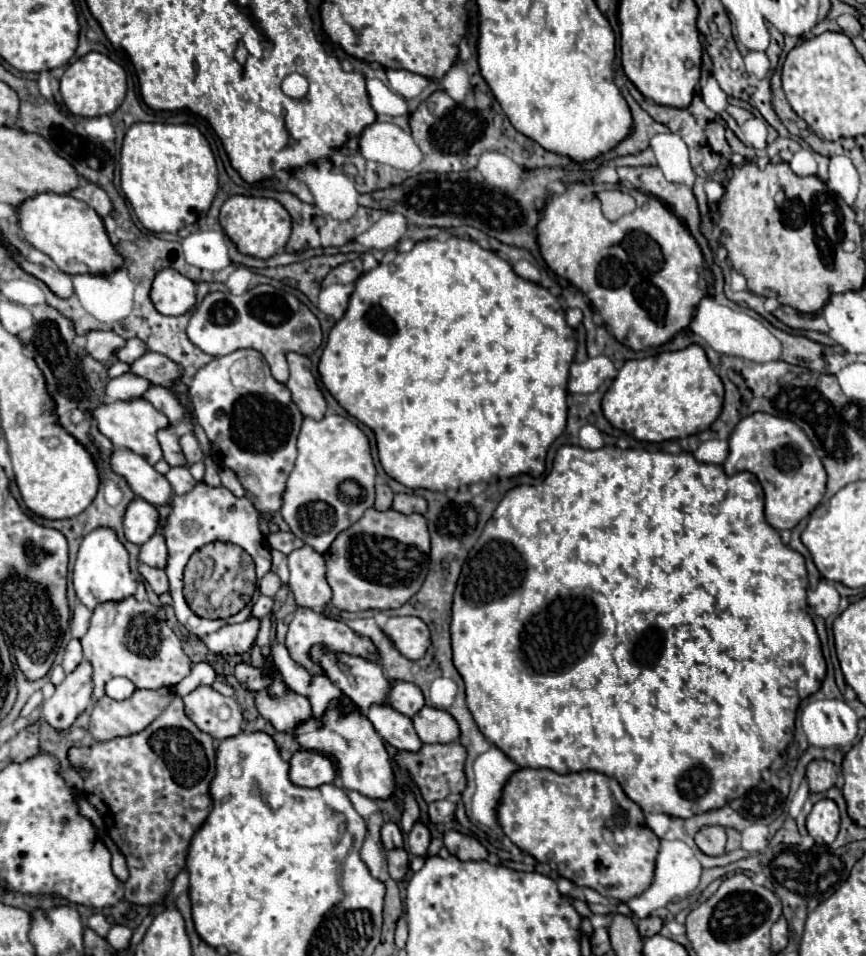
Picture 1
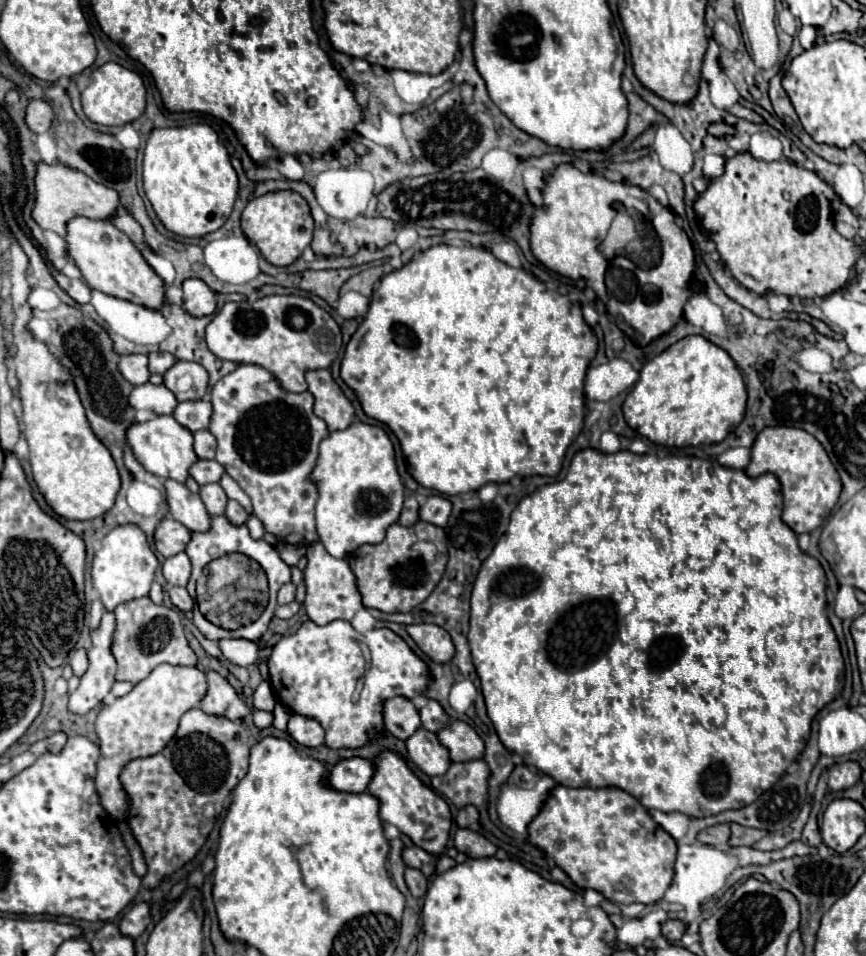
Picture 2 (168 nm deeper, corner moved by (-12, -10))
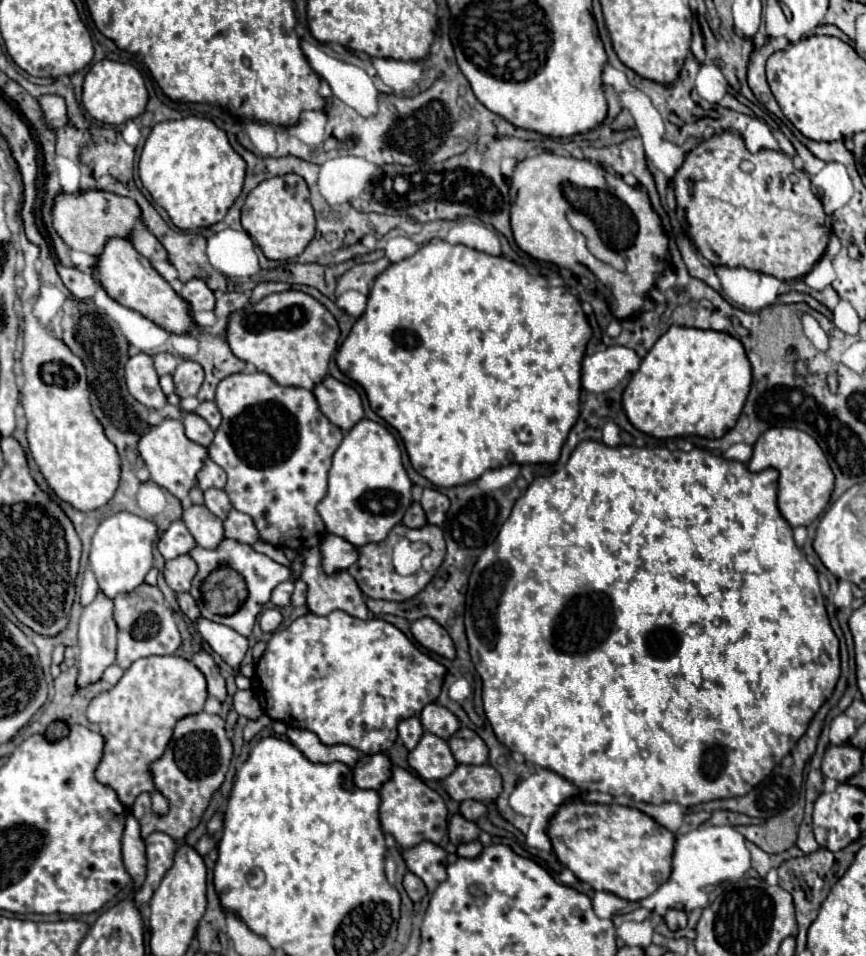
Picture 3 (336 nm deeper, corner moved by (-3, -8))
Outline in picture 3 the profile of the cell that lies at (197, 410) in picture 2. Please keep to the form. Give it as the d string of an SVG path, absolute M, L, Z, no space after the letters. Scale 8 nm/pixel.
M206 400L200 402L200 406L194 410L194 414L204 418L212 430L216 430L216 426L220 424L220 412L216 410L214 402L206 402Z

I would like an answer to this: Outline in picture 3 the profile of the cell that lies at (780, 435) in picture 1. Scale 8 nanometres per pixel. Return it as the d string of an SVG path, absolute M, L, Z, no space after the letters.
M768 428L756 440L752 458L748 462L748 468L752 472L762 472L766 468L776 468L780 472L780 478L778 478L778 510L792 528L808 526L812 520L816 520L822 514L822 510L830 502L830 494L832 494L832 488L834 488L834 474L828 466L828 460L824 456L824 452L816 444L816 440L808 434L804 434L802 430L796 430L796 428Z

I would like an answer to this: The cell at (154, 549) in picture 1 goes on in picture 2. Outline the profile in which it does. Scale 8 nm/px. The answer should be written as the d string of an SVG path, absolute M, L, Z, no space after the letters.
M179 552L171 558L165 560L163 564L163 574L169 584L173 586L187 586L189 576L191 576L191 560L185 552Z

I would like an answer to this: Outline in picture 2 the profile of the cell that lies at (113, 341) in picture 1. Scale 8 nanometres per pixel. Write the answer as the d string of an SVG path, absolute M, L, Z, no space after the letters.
M129 354L129 356L121 356L119 360L119 368L121 368L121 374L133 384L133 386L141 386L141 384L147 384L149 382L149 358L147 354Z

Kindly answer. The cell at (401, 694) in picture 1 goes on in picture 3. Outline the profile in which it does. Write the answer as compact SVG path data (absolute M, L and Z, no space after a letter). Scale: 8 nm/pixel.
M436 702L424 706L424 710L420 712L420 722L426 732L432 732L444 740L448 740L460 728L458 718L448 708Z

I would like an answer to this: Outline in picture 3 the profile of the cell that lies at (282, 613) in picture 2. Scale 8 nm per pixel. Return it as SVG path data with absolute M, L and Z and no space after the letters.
M296 580L296 590L292 594L290 604L292 606L304 606L304 602L306 602L306 586L304 586L302 580Z

